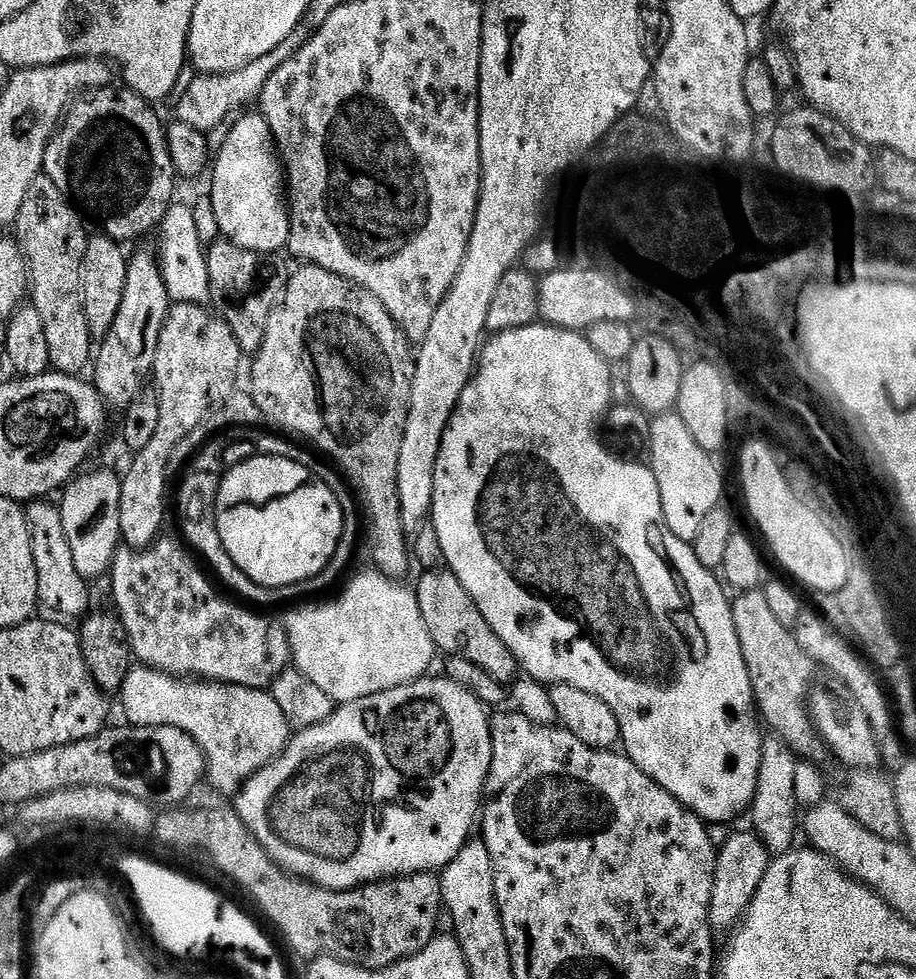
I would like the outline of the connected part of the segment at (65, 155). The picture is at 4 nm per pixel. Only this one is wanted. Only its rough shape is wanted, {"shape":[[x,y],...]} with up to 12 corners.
{"shape":[[127,87],[77,99],[43,175],[103,235],[159,229],[178,175]]}

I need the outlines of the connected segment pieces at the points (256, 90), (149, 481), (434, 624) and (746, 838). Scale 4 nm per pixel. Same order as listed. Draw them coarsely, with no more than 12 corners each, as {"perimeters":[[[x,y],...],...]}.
{"perimeters":[[[303,31],[233,73],[193,75],[175,119],[205,134],[259,101]],[[173,303],[151,371],[150,443],[120,482],[120,534],[164,524],[174,446],[237,391],[223,316]],[[428,570],[414,584],[437,649],[496,680],[516,659],[462,582]],[[755,831],[716,854],[708,923],[741,923],[770,863]]]}

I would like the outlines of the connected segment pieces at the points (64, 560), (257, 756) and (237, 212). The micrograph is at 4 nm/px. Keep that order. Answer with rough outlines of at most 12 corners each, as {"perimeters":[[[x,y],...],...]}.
{"perimeters":[[[59,507],[25,509],[38,602],[66,616],[90,608]],[[128,669],[129,725],[174,726],[235,794],[290,739],[271,691]],[[237,115],[210,168],[212,216],[279,253],[292,222],[274,134]]]}

